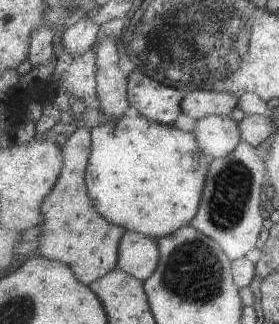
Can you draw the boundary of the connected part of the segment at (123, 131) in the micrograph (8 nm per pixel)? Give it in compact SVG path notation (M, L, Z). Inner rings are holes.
M134 112L133 114L125 115L125 118L120 118L119 120L113 119L111 122L107 122L107 124L99 124L92 130L92 140L92 154L90 167L87 168L86 182L90 198L94 200L95 208L105 220L123 226L126 231L139 232L139 234L143 234L143 236L149 236L158 240L159 238L174 234L182 227L190 225L191 220L195 219L195 216L199 213L200 204L202 203L203 190L206 187L207 172L209 172L211 162L214 158L203 154L203 150L199 146L198 138L195 137L193 131L183 132L183 130L179 130L179 128L175 128L173 125L160 124L159 122L155 122Z

